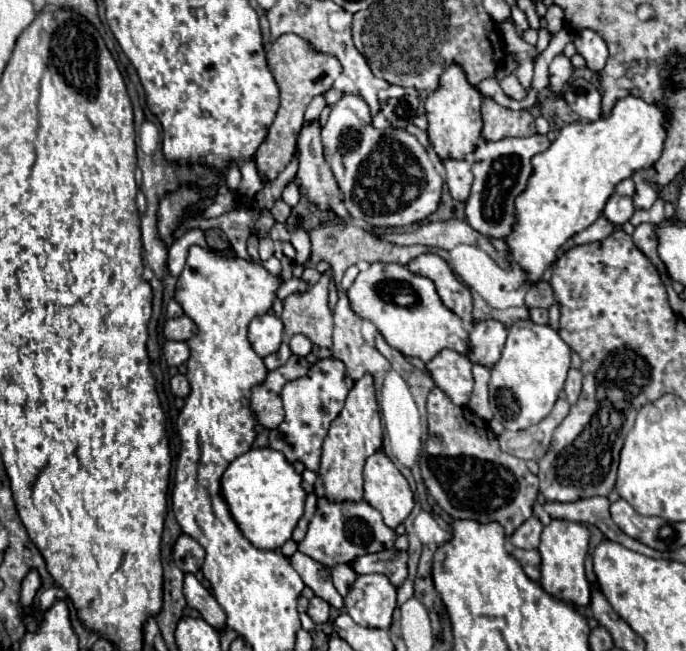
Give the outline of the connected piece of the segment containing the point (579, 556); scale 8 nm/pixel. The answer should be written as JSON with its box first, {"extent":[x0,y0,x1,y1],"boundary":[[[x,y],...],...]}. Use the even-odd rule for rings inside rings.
{"extent":[539,519,591,607],"boundary":[[[553,519],[543,529],[539,545],[539,553],[543,559],[539,583],[549,595],[577,607],[587,607],[591,603],[591,585],[585,577],[585,557],[589,555],[589,541],[591,541],[589,529],[575,521]]]}

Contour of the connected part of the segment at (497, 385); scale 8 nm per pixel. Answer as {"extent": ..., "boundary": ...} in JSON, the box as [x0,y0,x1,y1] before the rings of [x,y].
{"extent":[489,319,571,431],"boundary":[[[521,319],[509,327],[509,337],[499,361],[491,369],[489,403],[493,417],[511,431],[527,429],[549,415],[565,387],[571,369],[571,349],[549,325]]]}

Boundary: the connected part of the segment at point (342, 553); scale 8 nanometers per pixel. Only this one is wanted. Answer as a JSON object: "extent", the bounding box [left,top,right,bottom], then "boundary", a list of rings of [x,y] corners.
{"extent":[299,499,397,567],"boundary":[[[319,499],[319,505],[315,511],[315,517],[309,523],[307,535],[299,543],[299,551],[325,567],[333,567],[337,563],[351,563],[353,559],[367,553],[393,549],[395,539],[397,539],[395,531],[383,523],[383,515],[377,509],[373,509],[367,501],[327,503],[327,499]]]}

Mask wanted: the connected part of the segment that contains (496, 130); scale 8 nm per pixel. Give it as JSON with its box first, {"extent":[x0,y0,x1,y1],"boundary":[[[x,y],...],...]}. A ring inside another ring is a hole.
{"extent":[483,99,535,141],"boundary":[[[483,99],[483,137],[487,141],[499,141],[505,137],[529,137],[535,135],[535,117],[529,109],[511,111],[493,99]]]}

